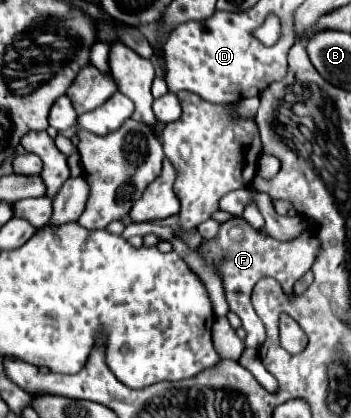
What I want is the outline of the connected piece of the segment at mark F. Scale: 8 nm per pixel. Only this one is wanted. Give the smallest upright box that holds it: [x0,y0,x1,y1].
[205,218,319,348]

